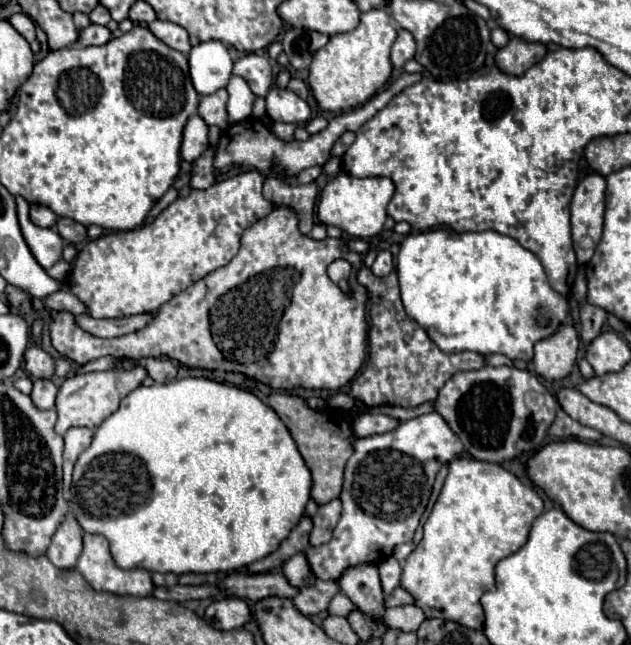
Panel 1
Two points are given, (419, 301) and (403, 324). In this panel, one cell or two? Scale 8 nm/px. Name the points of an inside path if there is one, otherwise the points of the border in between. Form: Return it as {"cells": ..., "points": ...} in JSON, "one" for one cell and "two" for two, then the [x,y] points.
{"cells":"two","points":[[396,269],[400,296],[406,314],[426,330],[428,336],[438,345],[442,352],[450,353]]}

